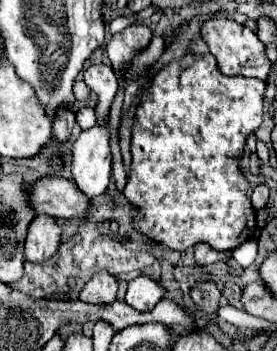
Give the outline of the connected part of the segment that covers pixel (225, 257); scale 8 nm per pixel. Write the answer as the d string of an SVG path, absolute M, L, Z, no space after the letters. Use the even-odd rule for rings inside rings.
M204 243L195 245L194 256L196 264L201 266L217 262L227 262L231 258L228 252L216 251Z

